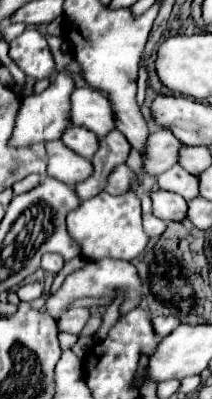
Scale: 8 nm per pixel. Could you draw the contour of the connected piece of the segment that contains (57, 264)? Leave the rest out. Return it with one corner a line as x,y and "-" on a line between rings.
44,254
40,266
42,266
42,270
46,270
46,272
54,272
54,274
56,274
56,272
62,270
64,260
62,260
62,256
58,256
58,254

